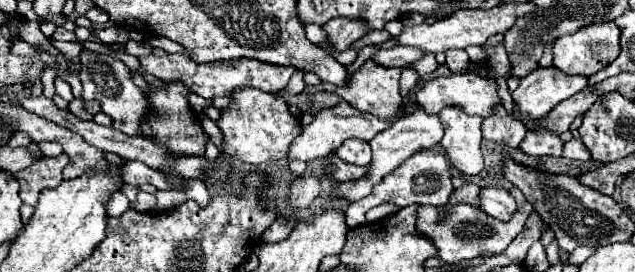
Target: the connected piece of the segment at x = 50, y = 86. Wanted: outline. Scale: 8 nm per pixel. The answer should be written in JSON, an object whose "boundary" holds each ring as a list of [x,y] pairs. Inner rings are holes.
{"boundary":[[[54,69],[44,70],[44,72],[41,74],[41,82],[43,86],[43,95],[45,95],[48,98],[53,98],[55,95],[55,86],[54,86],[54,80],[56,78],[56,71]]]}

